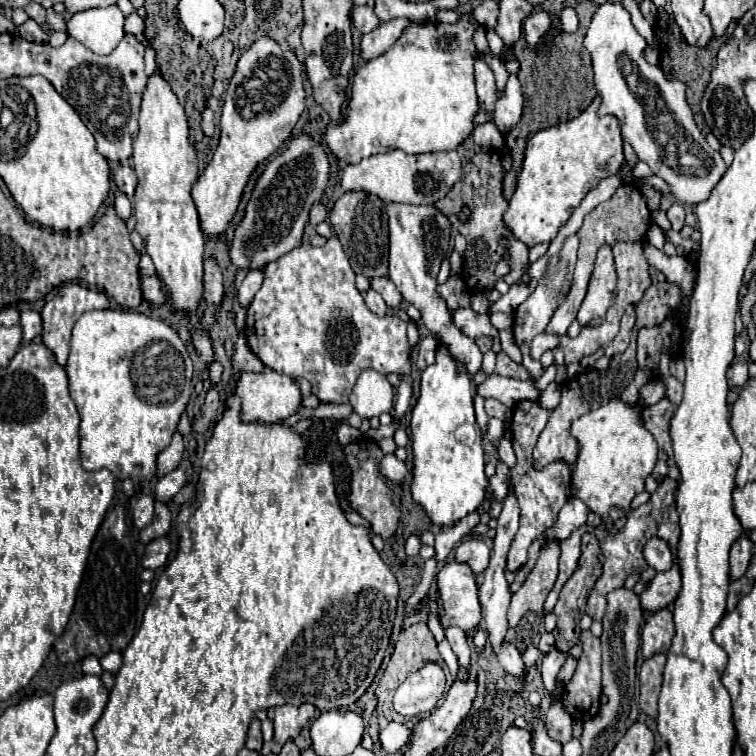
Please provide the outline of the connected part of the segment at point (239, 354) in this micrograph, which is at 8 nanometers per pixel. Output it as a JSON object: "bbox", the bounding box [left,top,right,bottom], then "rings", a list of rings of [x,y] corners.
{"bbox":[233,333,265,377],"rings":[[[239,333],[237,343],[235,343],[235,355],[233,355],[233,377],[239,377],[239,373],[243,371],[253,371],[253,373],[261,373],[265,369],[265,365],[251,353],[247,339],[243,333]]]}

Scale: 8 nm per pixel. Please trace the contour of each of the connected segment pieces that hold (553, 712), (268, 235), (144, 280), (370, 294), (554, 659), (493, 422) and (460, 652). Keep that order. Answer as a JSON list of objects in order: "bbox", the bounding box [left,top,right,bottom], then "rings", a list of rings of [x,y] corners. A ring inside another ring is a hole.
[{"bbox":[545,701,571,743],"rings":[[[555,701],[547,715],[545,715],[545,725],[549,731],[549,737],[557,743],[567,743],[571,739],[571,715],[563,709],[561,701]]]},{"bbox":[229,135,329,269],"rings":[[[307,135],[293,139],[289,149],[269,161],[265,173],[257,179],[255,191],[245,209],[245,219],[235,229],[235,237],[229,245],[231,261],[239,269],[261,269],[279,259],[279,255],[295,249],[301,243],[309,209],[321,197],[327,179],[329,161],[323,143],[313,141]]]},{"bbox":[141,275,167,303],"rings":[[[157,275],[153,277],[141,277],[141,287],[143,287],[143,299],[151,301],[151,303],[167,303],[167,293],[163,289],[163,283]]]},{"bbox":[361,289,387,315],"rings":[[[367,289],[367,291],[363,291],[361,295],[363,295],[365,305],[367,305],[375,315],[387,315],[387,305],[383,307],[383,297],[381,297],[377,291]]]},{"bbox":[541,649,565,691],"rings":[[[557,649],[549,651],[543,657],[543,661],[541,661],[541,675],[543,675],[543,685],[545,685],[547,691],[555,689],[555,677],[557,677],[563,661],[565,661],[565,655],[561,651],[557,651]]]},{"bbox":[487,419,505,443],"rings":[[[489,419],[489,427],[487,427],[487,439],[491,443],[497,443],[499,437],[503,437],[503,431],[505,431],[505,425],[501,419]]]},{"bbox":[445,627,471,669],"rings":[[[447,627],[445,633],[447,633],[447,639],[449,639],[449,643],[451,643],[453,653],[455,653],[457,659],[459,659],[459,669],[467,669],[467,667],[469,667],[469,661],[471,661],[471,649],[469,649],[469,645],[467,645],[465,633],[459,631],[457,627]]]}]

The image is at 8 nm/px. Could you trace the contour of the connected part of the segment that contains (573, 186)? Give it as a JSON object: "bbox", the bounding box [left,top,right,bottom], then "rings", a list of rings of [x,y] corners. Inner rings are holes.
{"bbox":[503,97,623,247],"rings":[[[597,97],[577,119],[543,129],[527,143],[515,193],[503,215],[505,227],[527,247],[553,241],[587,191],[597,187],[603,177],[617,175],[623,163],[619,121],[613,115],[601,117],[599,105],[601,99]]]}

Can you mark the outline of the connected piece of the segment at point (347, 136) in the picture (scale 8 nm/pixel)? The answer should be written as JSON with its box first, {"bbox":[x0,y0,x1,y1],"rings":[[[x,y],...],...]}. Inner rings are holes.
{"bbox":[323,13,479,165],"rings":[[[467,13],[457,25],[449,25],[449,31],[441,27],[443,25],[439,23],[411,23],[387,53],[369,59],[355,73],[347,117],[339,123],[329,123],[323,131],[323,143],[329,153],[351,165],[373,155],[375,151],[383,153],[389,149],[401,149],[405,153],[437,153],[455,149],[471,135],[475,127],[473,117],[479,111],[473,81],[473,63],[477,59],[473,43],[475,27],[467,21]]]}

